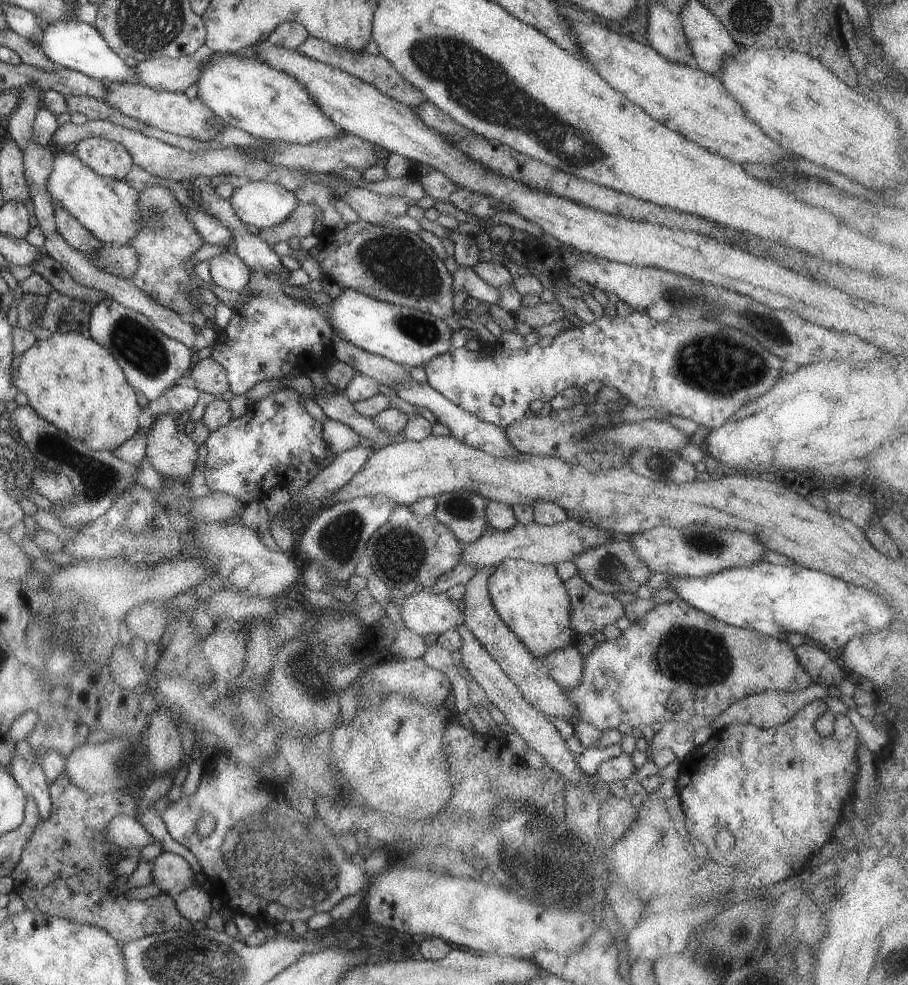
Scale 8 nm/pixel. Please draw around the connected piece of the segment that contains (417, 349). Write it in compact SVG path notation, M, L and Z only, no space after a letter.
M349 288L340 291L325 309L337 336L341 334L353 346L408 369L422 367L432 358L447 352L452 332L443 320L408 307L375 301Z

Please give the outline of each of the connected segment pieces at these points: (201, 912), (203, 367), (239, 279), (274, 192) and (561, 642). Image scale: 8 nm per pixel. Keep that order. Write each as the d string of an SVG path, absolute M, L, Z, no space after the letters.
M199 884L183 890L174 898L177 911L191 924L203 924L213 909L211 899Z
M211 358L200 359L189 374L195 380L194 388L198 392L220 397L229 390L226 371Z
M223 252L208 260L211 280L216 286L230 291L241 291L249 281L249 268L234 252Z
M259 180L242 182L241 186L233 189L227 202L243 225L251 225L258 231L265 230L265 228L275 228L277 224L285 222L299 204L291 191L287 191L277 184L259 182Z
M505 559L495 565L495 572L487 580L490 600L496 611L506 622L510 632L523 643L534 658L547 658L551 652L574 645L575 632L571 628L571 598L565 590L564 582L557 576L556 566L531 563L522 559Z

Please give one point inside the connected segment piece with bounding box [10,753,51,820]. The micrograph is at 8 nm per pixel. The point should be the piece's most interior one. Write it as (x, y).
(29, 777)

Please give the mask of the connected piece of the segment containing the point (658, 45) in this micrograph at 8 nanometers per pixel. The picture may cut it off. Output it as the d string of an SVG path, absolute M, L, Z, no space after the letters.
M649 4L649 8L647 8L647 38L651 40L649 44L653 46L653 50L659 56L663 56L663 58L667 58L667 60L677 64L685 65L685 61L692 56L692 52L686 43L680 18L675 11L667 9L661 4Z

